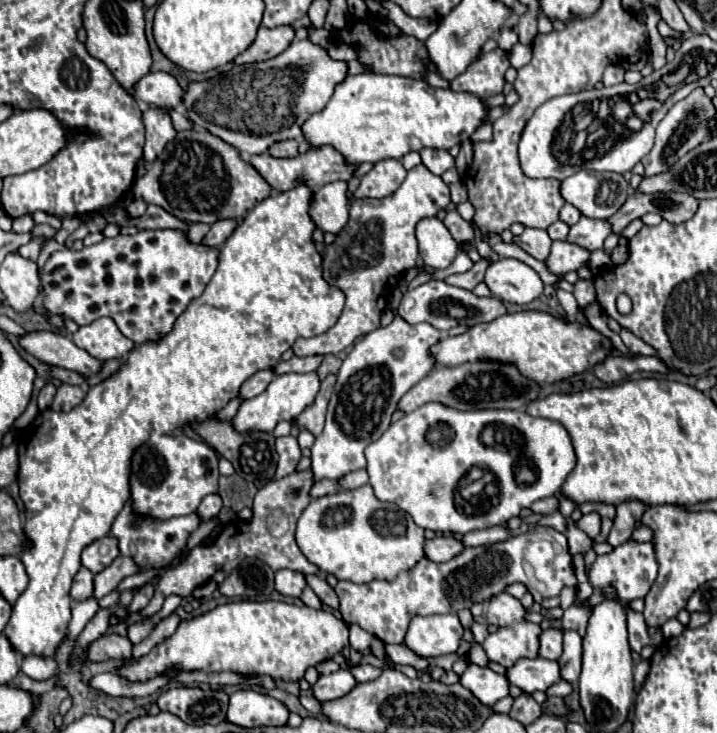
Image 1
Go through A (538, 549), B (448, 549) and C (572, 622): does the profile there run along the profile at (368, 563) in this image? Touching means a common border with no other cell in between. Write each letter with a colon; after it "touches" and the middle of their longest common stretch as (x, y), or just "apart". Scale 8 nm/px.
A: touches (380, 579)
B: touches (422, 549)
C: apart

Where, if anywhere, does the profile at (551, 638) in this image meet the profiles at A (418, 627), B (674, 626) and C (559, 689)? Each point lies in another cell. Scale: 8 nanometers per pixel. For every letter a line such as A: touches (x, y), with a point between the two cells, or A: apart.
A: apart
B: apart
C: apart

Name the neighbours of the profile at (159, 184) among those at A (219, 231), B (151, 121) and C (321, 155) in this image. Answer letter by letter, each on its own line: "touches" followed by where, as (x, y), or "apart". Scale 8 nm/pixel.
A: touches (222, 219)
B: touches (163, 149)
C: touches (259, 174)

